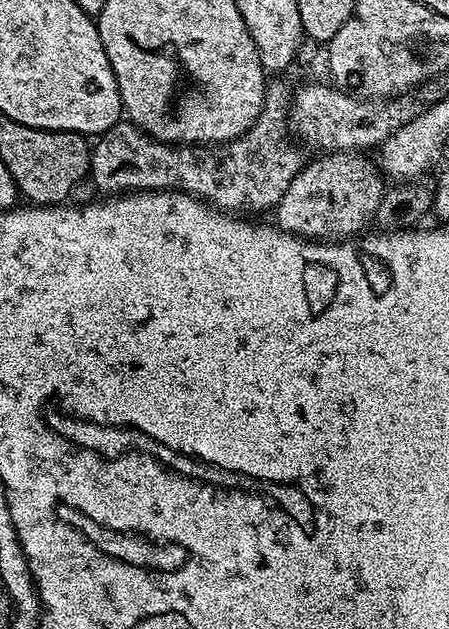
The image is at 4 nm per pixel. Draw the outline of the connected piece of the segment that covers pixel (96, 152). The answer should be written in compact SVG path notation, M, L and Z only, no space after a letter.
M272 82L267 89L261 113L257 121L243 135L218 144L217 149L211 145L176 145L162 143L148 135L142 127L130 121L113 124L94 140L91 148L90 182L95 182L103 193L130 193L133 191L184 191L186 195L197 195L206 199L213 207L228 213L251 213L247 211L267 211L279 206L285 189L297 177L305 165L297 152L291 148L292 136L289 134L289 91L281 84Z

